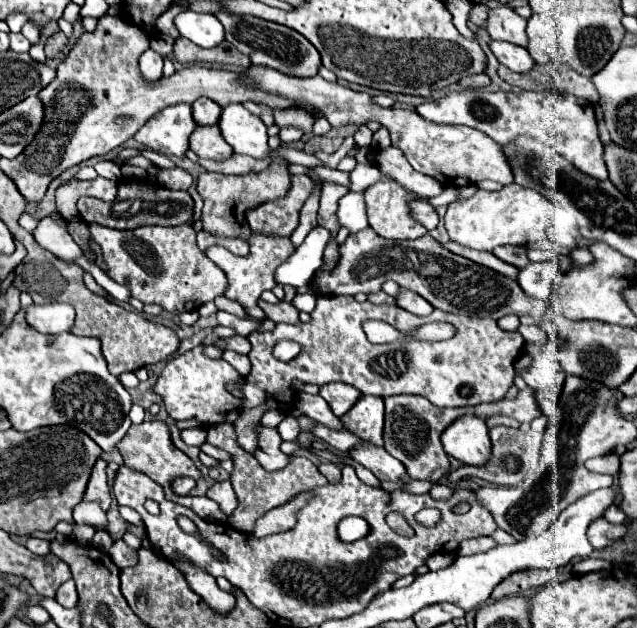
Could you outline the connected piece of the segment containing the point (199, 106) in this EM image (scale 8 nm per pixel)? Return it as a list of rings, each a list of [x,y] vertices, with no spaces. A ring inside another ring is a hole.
[[[195,100],[193,102],[193,118],[199,126],[217,126],[221,118],[221,106],[213,104],[213,100]]]

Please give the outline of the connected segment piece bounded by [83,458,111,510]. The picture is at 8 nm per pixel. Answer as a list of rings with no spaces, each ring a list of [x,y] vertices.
[[[99,458],[97,464],[93,466],[91,478],[89,478],[87,488],[85,488],[85,494],[83,494],[83,500],[85,502],[97,502],[101,506],[101,510],[103,508],[107,510],[109,504],[111,504],[111,492],[109,492],[109,484],[107,484],[105,466],[107,466],[107,462]]]

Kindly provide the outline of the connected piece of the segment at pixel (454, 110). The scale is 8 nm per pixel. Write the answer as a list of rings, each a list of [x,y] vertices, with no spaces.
[[[481,88],[451,92],[437,102],[427,102],[417,108],[417,112],[429,120],[439,124],[463,124],[475,130],[485,132],[489,138],[499,144],[513,144],[519,136],[531,136],[545,146],[551,146],[557,154],[561,154],[567,162],[571,162],[579,172],[605,180],[607,168],[603,160],[603,144],[597,134],[597,120],[593,112],[593,104],[575,98],[565,92],[487,92]]]

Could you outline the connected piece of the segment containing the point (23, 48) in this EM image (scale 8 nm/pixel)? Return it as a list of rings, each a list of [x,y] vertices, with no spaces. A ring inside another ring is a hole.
[[[9,32],[9,40],[11,40],[13,52],[29,52],[29,48],[31,48],[31,42],[23,34],[11,34]]]

